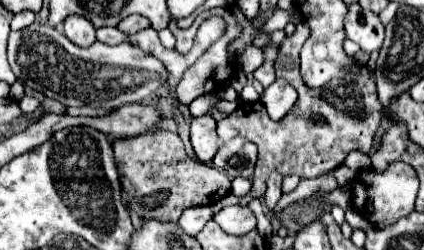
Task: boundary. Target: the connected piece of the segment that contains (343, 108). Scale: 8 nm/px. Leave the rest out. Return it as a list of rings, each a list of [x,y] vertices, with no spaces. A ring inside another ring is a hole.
[[[300,21],[296,25],[294,35],[286,37],[278,49],[278,57],[274,61],[276,77],[286,79],[296,91],[298,101],[292,107],[292,111],[278,123],[274,123],[266,108],[261,102],[243,103],[234,113],[218,121],[218,137],[220,143],[226,143],[234,137],[244,137],[258,145],[258,165],[254,171],[252,191],[246,197],[234,197],[226,195],[218,203],[212,205],[214,213],[218,213],[226,205],[248,205],[252,197],[262,197],[266,191],[266,181],[272,171],[280,171],[280,175],[298,175],[300,179],[320,177],[334,171],[350,151],[362,151],[368,153],[372,147],[372,139],[376,133],[376,127],[382,119],[382,105],[376,95],[376,83],[368,75],[368,69],[364,67],[360,75],[350,75],[346,81],[332,81],[330,89],[310,89],[302,83],[302,77],[298,73],[300,67],[300,49],[304,41],[310,37],[308,25]]]

